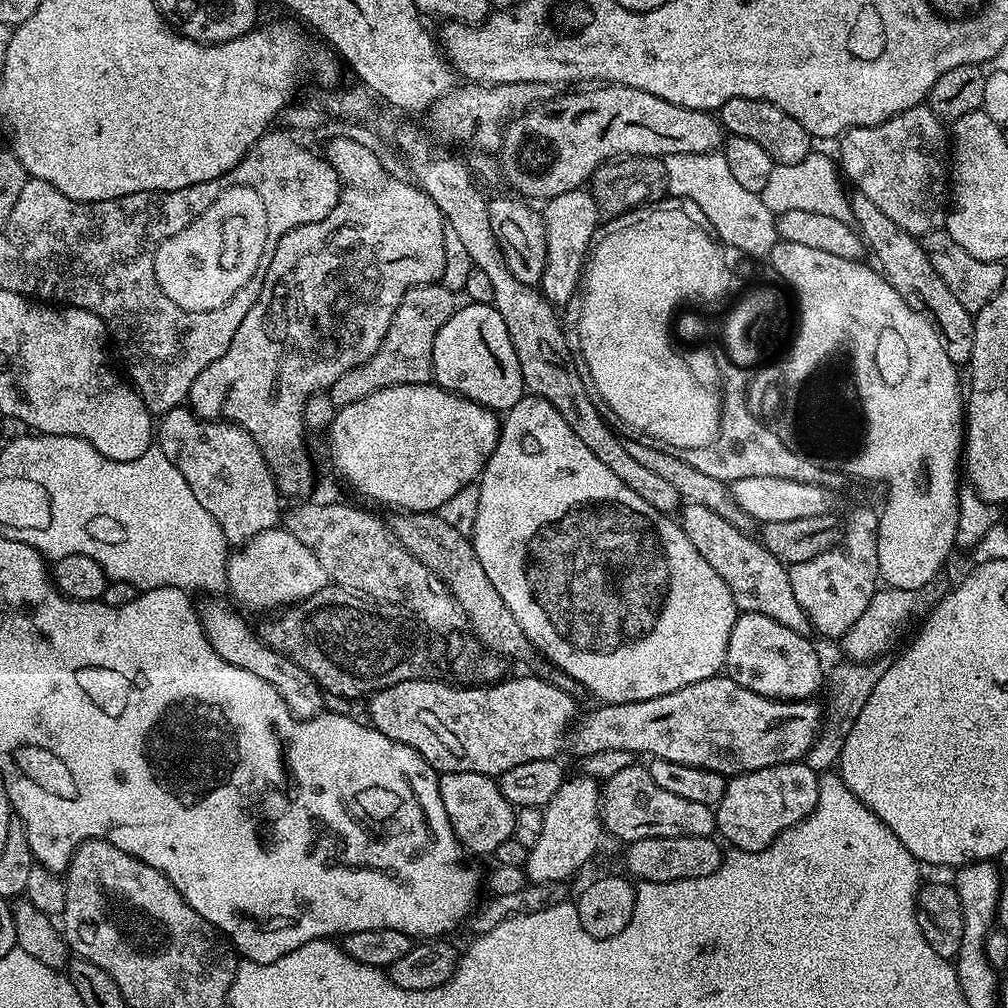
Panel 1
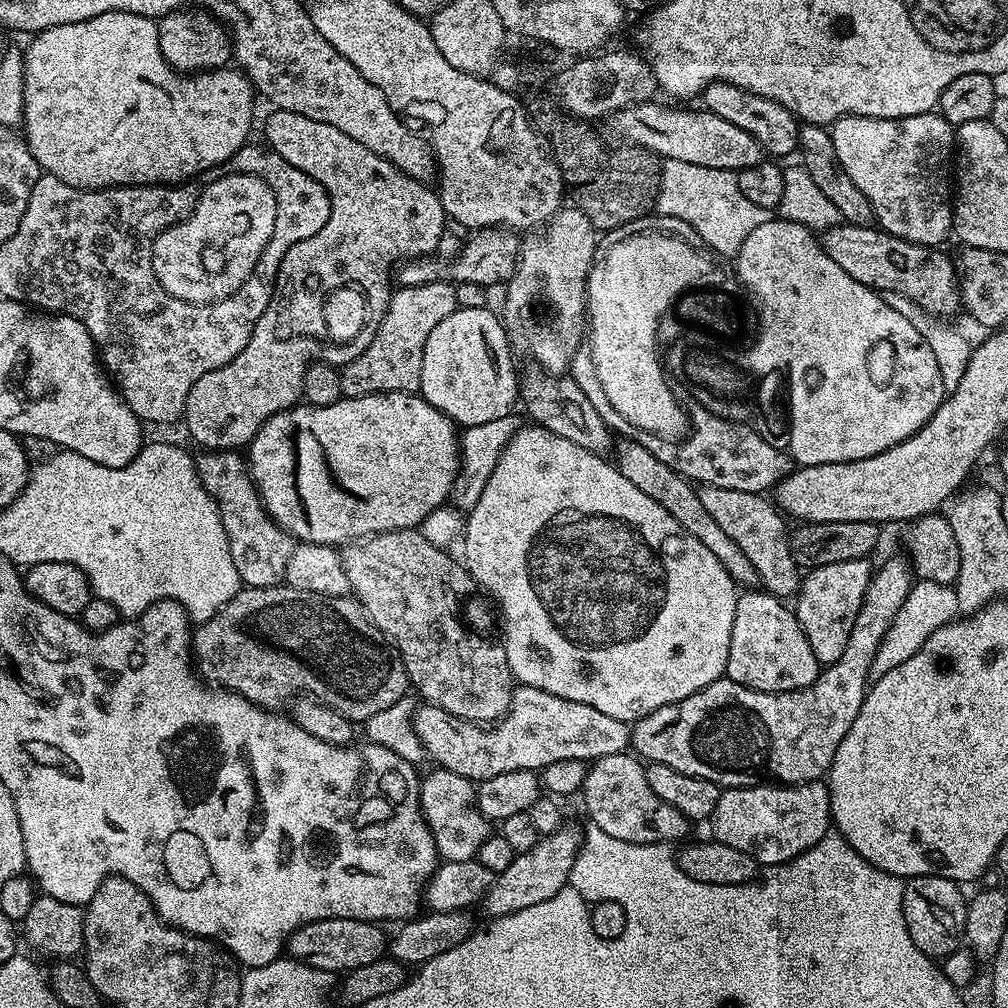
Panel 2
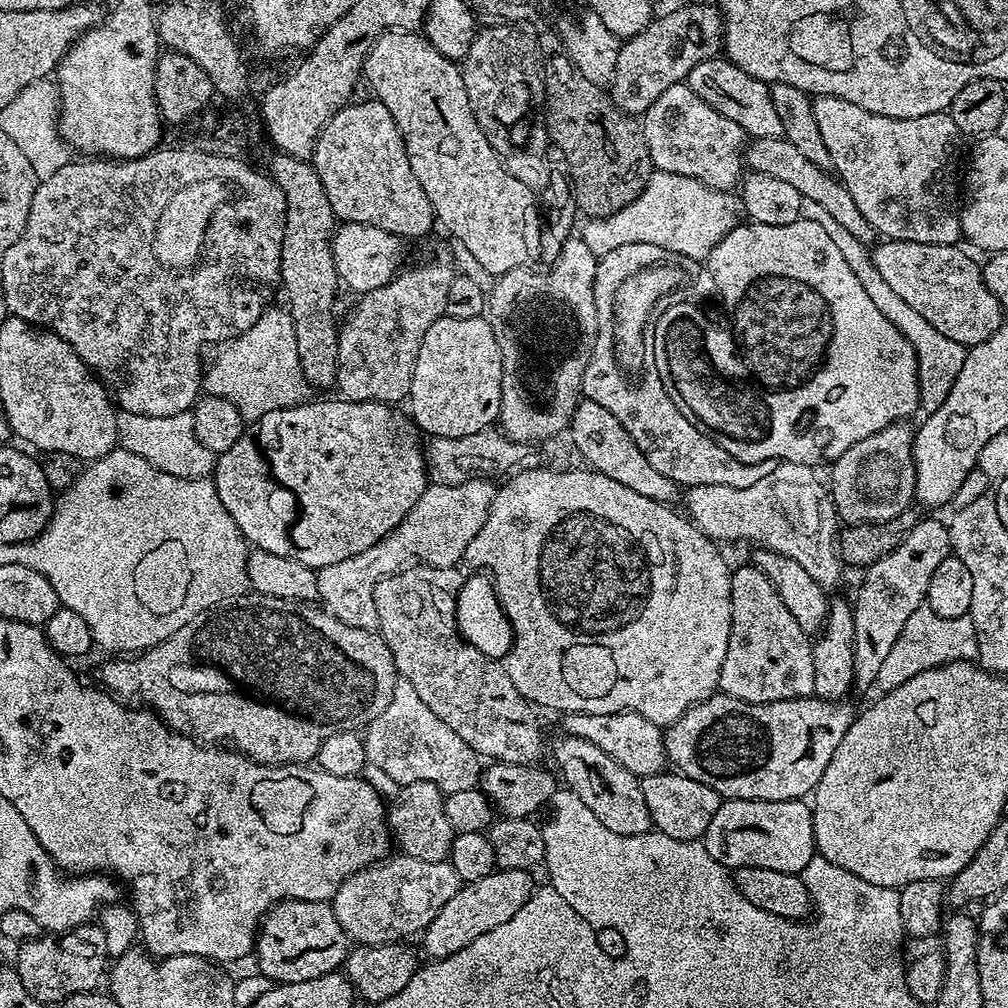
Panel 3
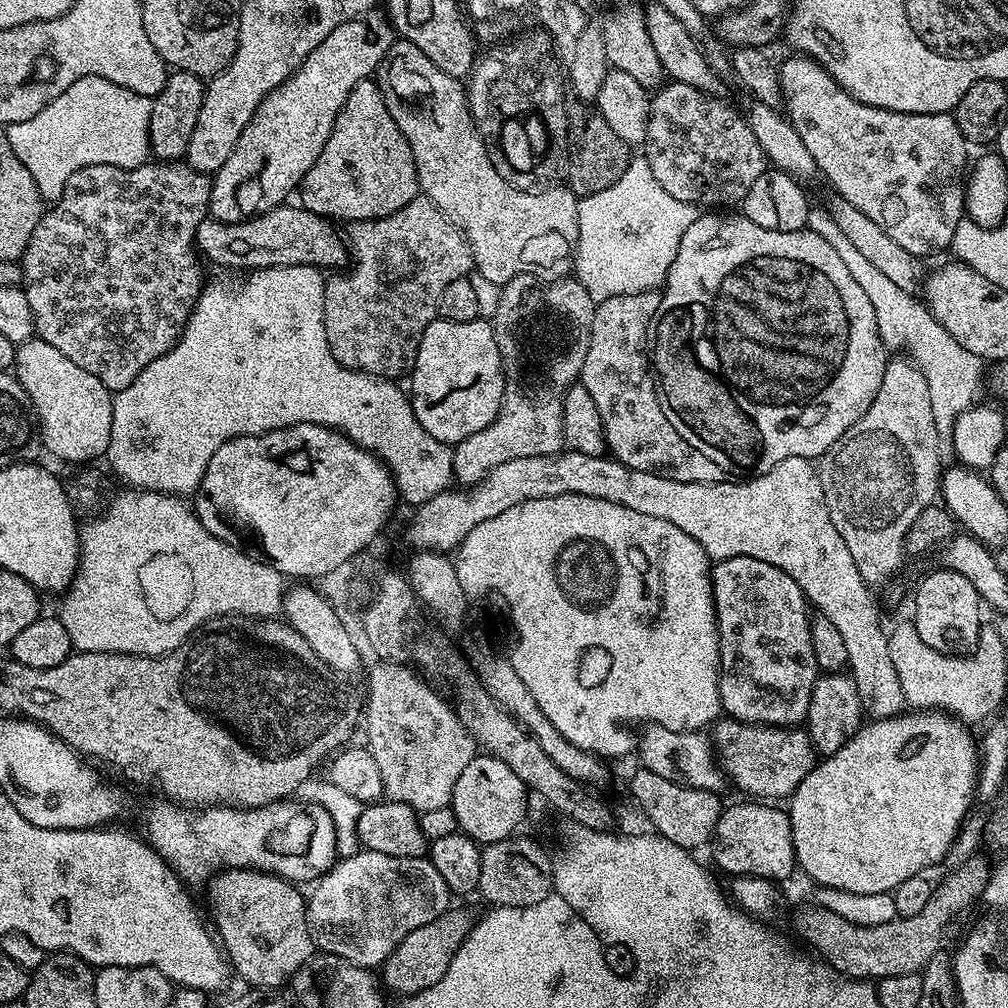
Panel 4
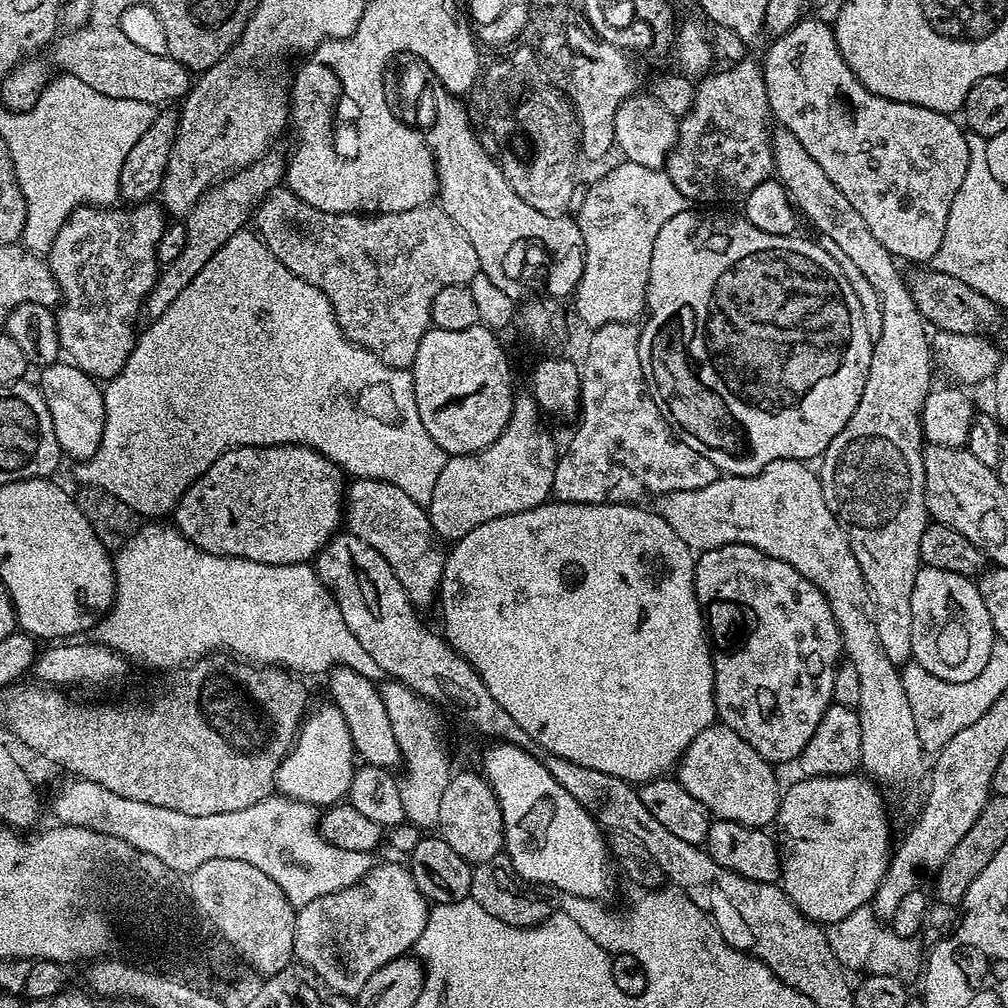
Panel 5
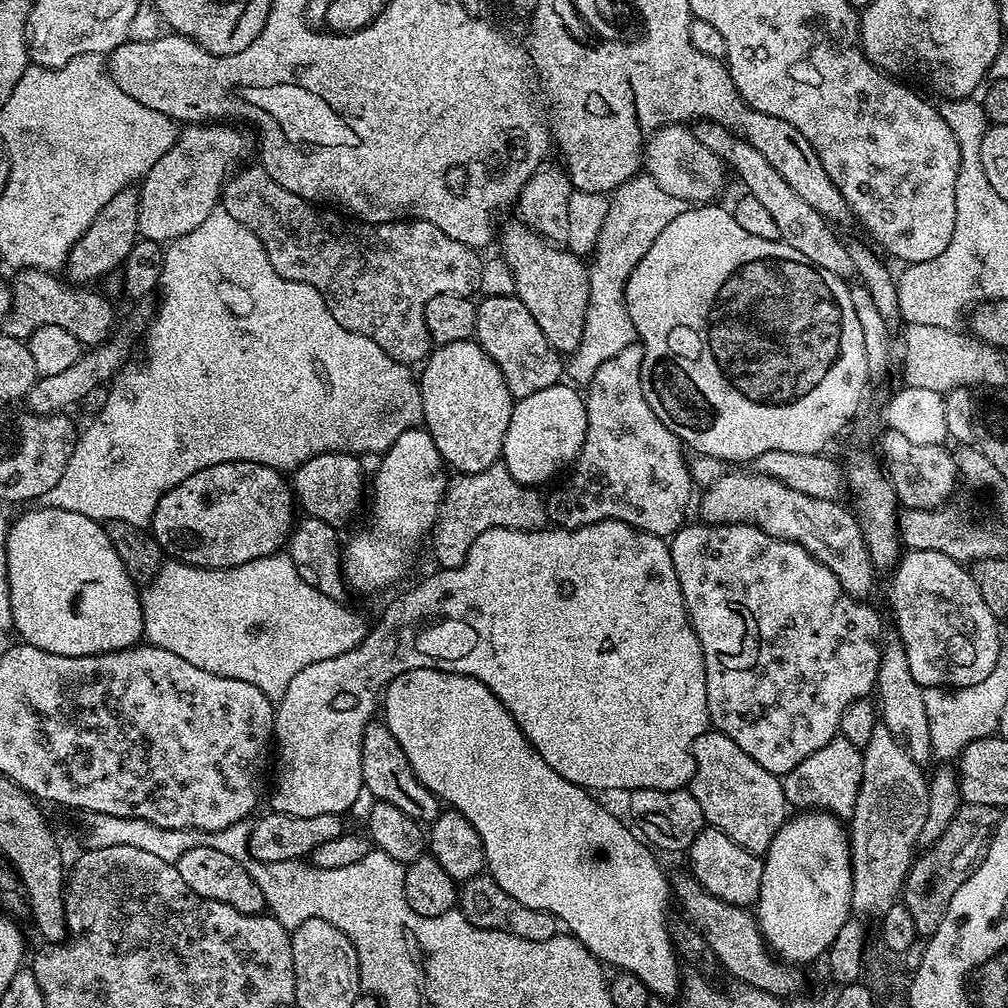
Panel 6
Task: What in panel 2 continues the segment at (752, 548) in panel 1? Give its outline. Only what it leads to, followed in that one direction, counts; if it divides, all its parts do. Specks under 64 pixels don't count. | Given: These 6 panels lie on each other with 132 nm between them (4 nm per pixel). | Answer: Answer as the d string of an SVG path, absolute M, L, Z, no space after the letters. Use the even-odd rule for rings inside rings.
M624 440L619 444L620 441L614 448L614 463L622 478L626 478L626 482L634 482L634 486L638 486L642 494L654 498L691 536L696 536L710 551L719 553L719 540L722 540L720 527L718 522L714 522L714 518L710 518L710 514L706 514L706 506L702 506L702 502L696 497L696 488L666 462L658 459L651 447L648 449L636 440Z

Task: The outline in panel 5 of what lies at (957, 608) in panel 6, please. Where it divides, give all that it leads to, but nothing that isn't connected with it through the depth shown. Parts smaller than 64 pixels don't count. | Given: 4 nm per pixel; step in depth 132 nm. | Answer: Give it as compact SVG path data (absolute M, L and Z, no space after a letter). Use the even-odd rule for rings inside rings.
M921 567L914 578L914 594L910 594L910 615L914 617L912 660L930 670L934 678L970 682L984 673L998 633L990 622L979 587L969 577Z

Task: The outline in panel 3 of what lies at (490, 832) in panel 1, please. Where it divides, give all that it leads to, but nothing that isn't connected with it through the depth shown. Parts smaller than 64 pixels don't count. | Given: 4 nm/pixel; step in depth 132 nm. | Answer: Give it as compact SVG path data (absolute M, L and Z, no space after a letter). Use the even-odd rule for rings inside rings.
M430 781L410 782L401 787L400 793L387 805L388 827L391 835L400 843L399 851L410 858L418 858L422 862L445 862L450 854L453 828L450 818L446 816L444 805L445 793L438 785Z

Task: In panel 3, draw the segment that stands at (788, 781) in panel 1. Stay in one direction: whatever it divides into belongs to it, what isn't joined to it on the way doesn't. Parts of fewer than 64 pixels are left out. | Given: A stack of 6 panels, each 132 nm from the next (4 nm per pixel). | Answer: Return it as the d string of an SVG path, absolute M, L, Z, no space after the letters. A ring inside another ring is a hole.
M724 800L702 837L711 858L728 870L762 866L779 872L803 872L817 855L812 809L799 800Z

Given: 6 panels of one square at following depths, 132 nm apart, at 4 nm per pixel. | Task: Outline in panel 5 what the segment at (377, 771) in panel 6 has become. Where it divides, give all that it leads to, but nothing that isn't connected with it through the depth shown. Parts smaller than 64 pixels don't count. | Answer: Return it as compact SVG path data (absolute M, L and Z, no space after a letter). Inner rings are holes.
M337 666L327 673L328 688L332 691L331 703L346 718L346 730L350 730L352 747L357 757L361 756L364 764L373 764L379 768L396 770L401 767L402 759L398 741L394 738L393 727L390 726L386 712L386 702L380 697L380 689L373 681L362 678L354 670Z

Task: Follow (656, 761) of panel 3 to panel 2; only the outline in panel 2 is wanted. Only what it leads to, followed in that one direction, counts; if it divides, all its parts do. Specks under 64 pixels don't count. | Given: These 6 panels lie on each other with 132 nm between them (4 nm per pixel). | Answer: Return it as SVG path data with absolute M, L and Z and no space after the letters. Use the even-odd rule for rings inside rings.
M525 684L513 687L508 713L495 726L481 726L471 720L463 720L436 704L424 702L415 709L415 728L425 751L436 759L435 763L439 767L473 782L494 778L494 774L506 774L506 770L536 772L550 766L550 762L601 760L610 754L628 752L632 743L629 721L610 718L610 714L602 714L602 710L586 706L586 702L570 702L566 698L558 698L558 694L550 694Z

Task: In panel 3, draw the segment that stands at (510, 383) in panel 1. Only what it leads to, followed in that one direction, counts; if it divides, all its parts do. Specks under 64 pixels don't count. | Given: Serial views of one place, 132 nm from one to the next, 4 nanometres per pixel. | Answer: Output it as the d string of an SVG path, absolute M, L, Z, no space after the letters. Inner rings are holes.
M441 316L426 338L422 338L422 350L418 350L418 362L414 362L414 382L410 382L408 395L412 412L410 419L421 433L435 438L462 438L466 434L478 434L483 428L497 423L502 406L502 354L484 318L450 318Z

